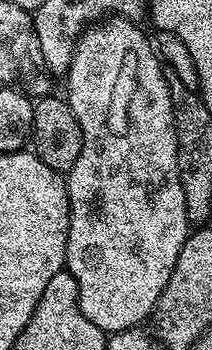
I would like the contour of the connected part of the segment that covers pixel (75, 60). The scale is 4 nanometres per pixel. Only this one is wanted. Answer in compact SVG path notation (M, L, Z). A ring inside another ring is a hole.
M108 17L98 23L92 23L79 38L75 46L71 66L65 74L67 104L73 109L77 121L81 125L83 144L81 155L73 165L71 171L66 172L67 192L69 193L69 233L67 234L67 262L65 269L77 281L79 290L79 304L81 313L93 321L105 333L129 331L140 326L143 318L150 316L155 310L157 301L169 285L169 277L173 273L173 265L177 265L177 257L181 253L181 245L185 245L189 234L187 210L185 209L185 189L181 189L179 176L179 146L175 132L175 118L173 117L173 101L169 93L169 85L165 81L163 72L164 64L161 62L156 48L147 40L147 35L142 31L138 22L118 17Z

